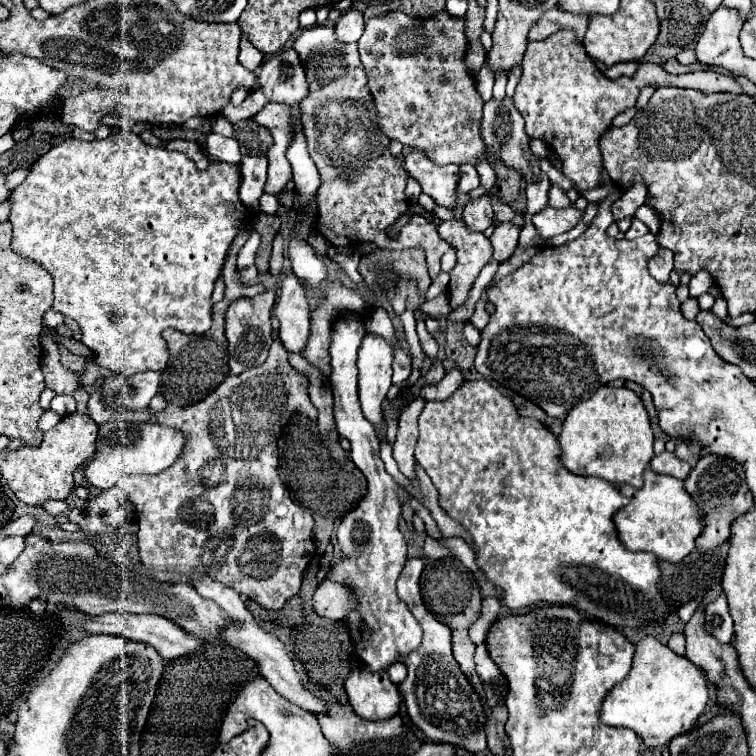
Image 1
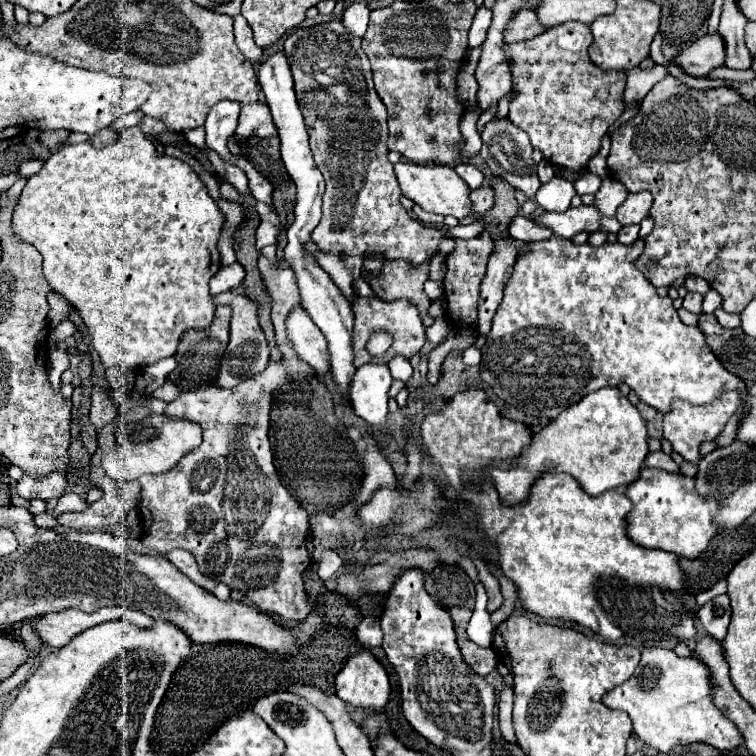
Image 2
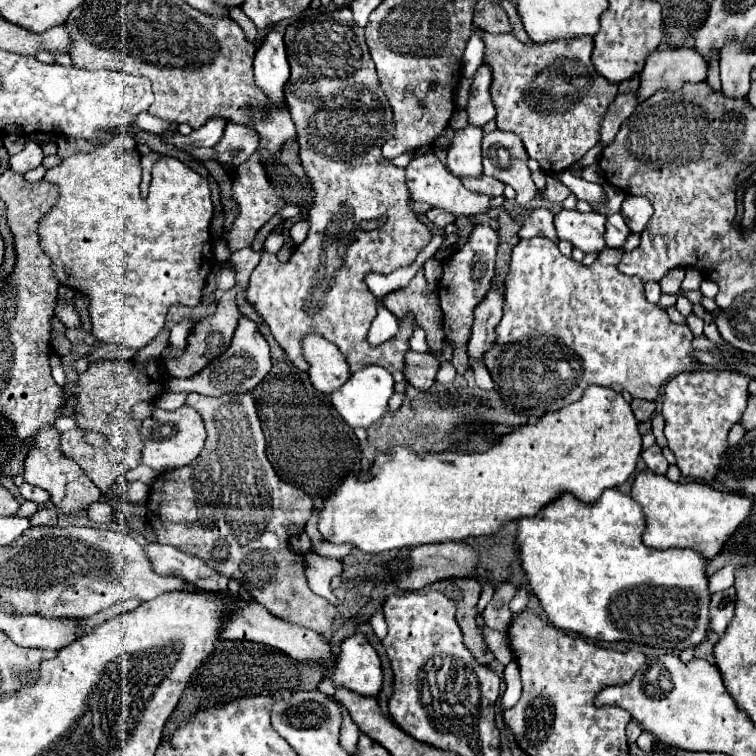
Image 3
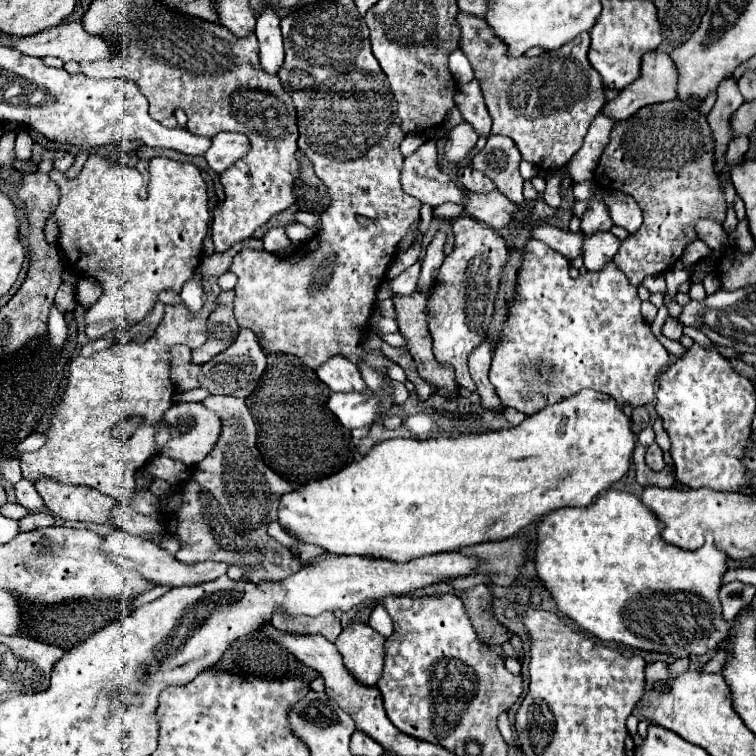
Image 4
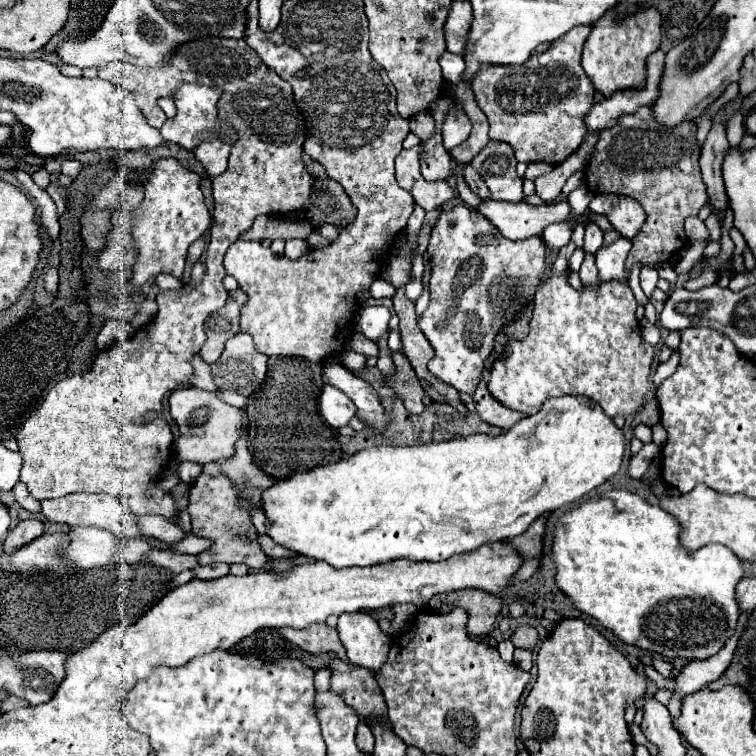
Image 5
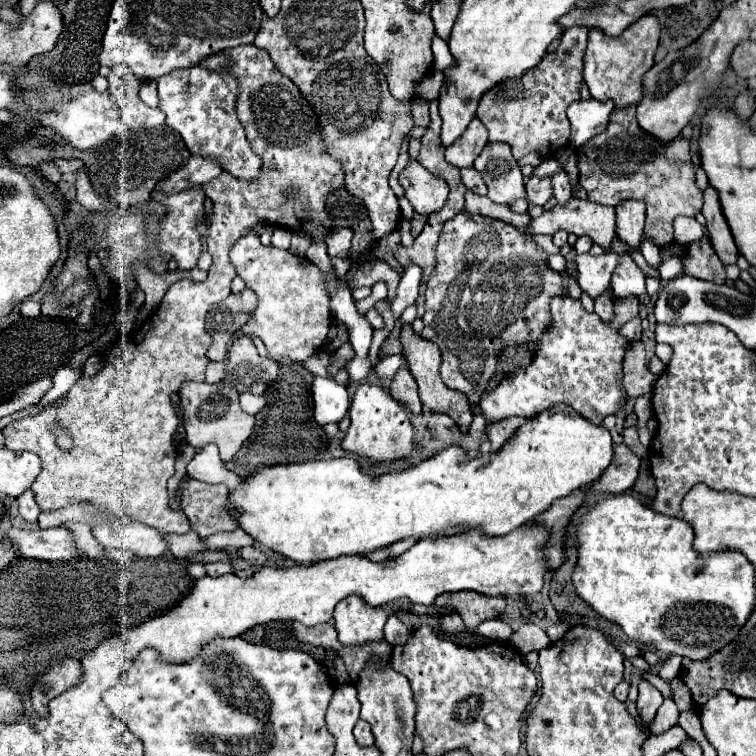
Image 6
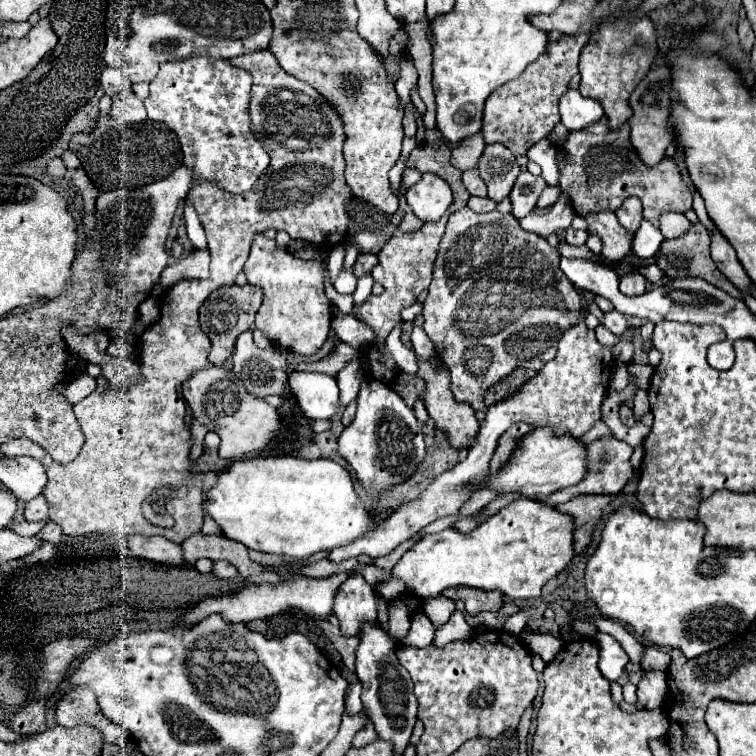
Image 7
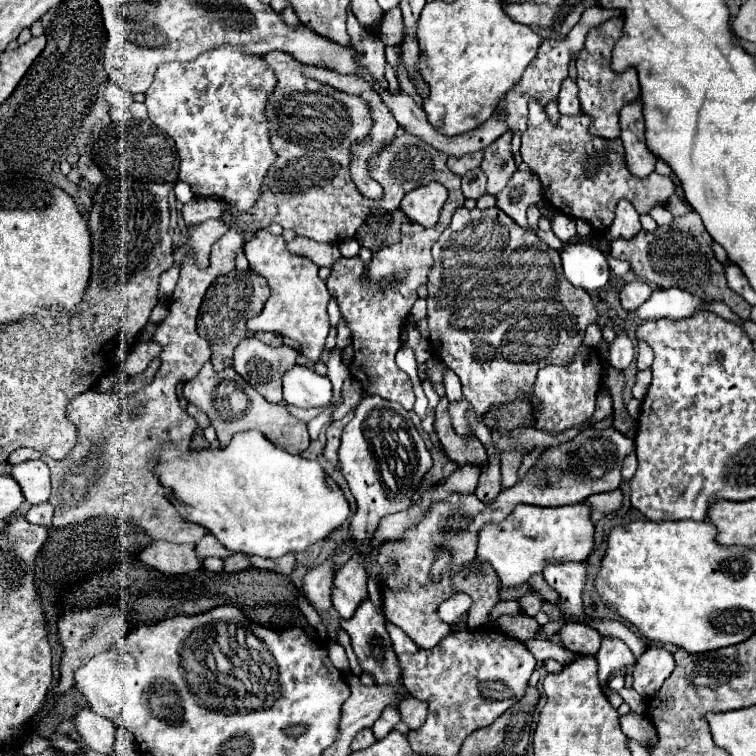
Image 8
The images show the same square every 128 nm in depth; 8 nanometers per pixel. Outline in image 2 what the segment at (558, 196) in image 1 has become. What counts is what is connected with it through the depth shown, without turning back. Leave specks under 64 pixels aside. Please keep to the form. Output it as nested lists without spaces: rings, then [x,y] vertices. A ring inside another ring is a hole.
[[[554,176],[548,184],[544,184],[538,192],[536,192],[536,202],[544,208],[544,210],[552,210],[552,212],[562,212],[568,210],[570,206],[570,198],[576,192],[572,192],[572,184],[564,178]]]

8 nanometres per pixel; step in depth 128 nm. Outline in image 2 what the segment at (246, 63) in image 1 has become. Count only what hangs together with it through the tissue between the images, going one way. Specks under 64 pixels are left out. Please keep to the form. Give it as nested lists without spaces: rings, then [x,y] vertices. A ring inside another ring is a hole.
[[[238,14],[234,16],[234,34],[236,34],[236,44],[238,48],[242,50],[242,54],[252,60],[252,62],[258,62],[262,58],[262,48],[256,46],[254,38],[252,38],[252,30],[248,26],[248,22]]]

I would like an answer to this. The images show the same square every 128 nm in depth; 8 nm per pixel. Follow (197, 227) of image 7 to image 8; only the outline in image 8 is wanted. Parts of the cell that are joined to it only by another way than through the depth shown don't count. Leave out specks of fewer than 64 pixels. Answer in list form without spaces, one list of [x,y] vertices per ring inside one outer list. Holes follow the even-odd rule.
[[[178,180],[176,182],[176,186],[174,186],[174,194],[176,194],[176,198],[182,202],[182,204],[186,204],[188,200],[192,200],[192,190],[190,190],[190,186],[186,184],[186,182],[182,182],[182,180]]]

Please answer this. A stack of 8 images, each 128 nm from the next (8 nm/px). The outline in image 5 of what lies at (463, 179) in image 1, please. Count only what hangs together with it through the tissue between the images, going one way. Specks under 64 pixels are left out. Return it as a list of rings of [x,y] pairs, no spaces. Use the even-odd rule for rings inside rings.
[[[454,104],[448,114],[446,114],[446,120],[444,120],[444,126],[442,126],[442,136],[444,136],[444,148],[446,150],[452,150],[454,146],[462,144],[468,136],[470,136],[470,120],[466,116],[466,112]]]

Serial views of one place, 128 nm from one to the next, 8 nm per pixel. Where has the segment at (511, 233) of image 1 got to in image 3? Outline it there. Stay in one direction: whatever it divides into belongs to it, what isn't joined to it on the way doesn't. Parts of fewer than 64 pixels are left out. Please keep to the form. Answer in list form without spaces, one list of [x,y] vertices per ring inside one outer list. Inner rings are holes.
[[[494,284],[486,296],[486,300],[482,300],[482,304],[478,304],[474,316],[474,328],[472,328],[472,338],[468,342],[468,356],[470,360],[484,360],[484,354],[494,346],[496,342],[496,332],[494,328],[500,322],[502,316],[502,304],[504,304],[504,296],[498,292],[498,286]]]

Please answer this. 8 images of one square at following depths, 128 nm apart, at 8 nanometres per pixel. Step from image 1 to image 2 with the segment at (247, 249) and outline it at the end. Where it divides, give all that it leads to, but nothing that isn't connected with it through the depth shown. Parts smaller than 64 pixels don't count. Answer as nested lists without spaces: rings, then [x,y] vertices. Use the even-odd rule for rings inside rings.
[[[236,262],[228,267],[222,266],[210,280],[210,294],[222,294],[222,292],[234,290],[242,284],[242,280],[244,280],[242,266],[238,266]]]

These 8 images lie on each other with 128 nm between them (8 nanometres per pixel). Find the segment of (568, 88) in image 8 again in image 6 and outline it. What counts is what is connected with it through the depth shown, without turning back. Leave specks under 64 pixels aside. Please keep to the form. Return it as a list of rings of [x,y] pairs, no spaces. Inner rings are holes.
[[[594,98],[574,100],[566,110],[566,116],[570,120],[570,144],[574,148],[580,148],[592,136],[604,132],[612,110],[614,104],[610,100],[608,102],[600,102]]]

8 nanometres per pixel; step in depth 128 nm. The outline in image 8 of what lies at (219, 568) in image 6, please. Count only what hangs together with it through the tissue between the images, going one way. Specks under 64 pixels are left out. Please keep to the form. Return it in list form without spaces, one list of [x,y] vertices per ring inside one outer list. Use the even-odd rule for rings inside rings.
[[[232,554],[232,556],[226,558],[226,566],[224,566],[226,572],[242,572],[246,568],[250,568],[250,558],[248,556]]]

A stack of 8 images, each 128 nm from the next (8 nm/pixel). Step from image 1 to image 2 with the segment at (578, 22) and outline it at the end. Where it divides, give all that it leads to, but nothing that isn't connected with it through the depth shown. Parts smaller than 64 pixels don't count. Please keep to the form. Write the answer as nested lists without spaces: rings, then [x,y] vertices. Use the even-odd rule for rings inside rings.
[[[522,8],[522,10],[514,12],[510,22],[506,24],[504,40],[508,40],[508,42],[528,40],[532,36],[538,36],[542,30],[544,28],[540,28],[540,24],[536,24],[536,14],[528,8]]]

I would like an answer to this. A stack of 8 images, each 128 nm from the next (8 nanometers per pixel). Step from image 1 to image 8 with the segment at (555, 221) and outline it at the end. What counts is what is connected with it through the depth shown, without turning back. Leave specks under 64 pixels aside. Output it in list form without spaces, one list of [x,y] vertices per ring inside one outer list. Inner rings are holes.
[[[634,280],[634,282],[628,282],[622,286],[618,298],[620,298],[620,306],[626,310],[626,312],[634,312],[636,308],[640,308],[644,304],[644,300],[648,300],[652,294],[652,288],[642,282],[642,280]]]

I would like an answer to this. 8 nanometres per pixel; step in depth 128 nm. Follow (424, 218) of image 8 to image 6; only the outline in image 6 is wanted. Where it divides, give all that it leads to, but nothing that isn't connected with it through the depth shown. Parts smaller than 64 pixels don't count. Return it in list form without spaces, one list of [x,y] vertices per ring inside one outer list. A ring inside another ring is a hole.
[[[410,160],[408,168],[400,174],[400,184],[404,196],[418,214],[428,216],[438,212],[448,200],[448,184],[440,176],[428,172],[420,162]]]

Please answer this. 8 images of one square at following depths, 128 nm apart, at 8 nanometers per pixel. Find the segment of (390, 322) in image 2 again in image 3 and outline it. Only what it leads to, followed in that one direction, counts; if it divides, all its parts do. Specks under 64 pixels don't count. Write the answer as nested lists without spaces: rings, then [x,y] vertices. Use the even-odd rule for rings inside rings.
[[[348,6],[304,16],[292,22],[284,32],[286,52],[290,60],[290,78],[284,86],[286,106],[298,130],[300,160],[314,186],[314,206],[308,212],[310,232],[308,238],[298,246],[294,256],[282,264],[276,254],[264,252],[258,266],[252,270],[244,298],[270,326],[274,340],[284,348],[288,358],[300,370],[308,370],[308,362],[302,356],[302,338],[306,334],[320,334],[344,352],[350,364],[350,372],[374,364],[388,372],[404,370],[404,354],[408,352],[408,336],[414,326],[412,314],[400,320],[400,332],[382,346],[372,348],[366,342],[368,328],[376,318],[376,296],[368,290],[364,276],[368,272],[390,274],[400,266],[414,262],[418,252],[430,242],[430,230],[418,220],[412,210],[410,192],[404,178],[404,168],[394,166],[382,156],[382,144],[394,134],[392,106],[386,94],[380,90],[378,74],[372,64],[364,28],[360,28]]]

